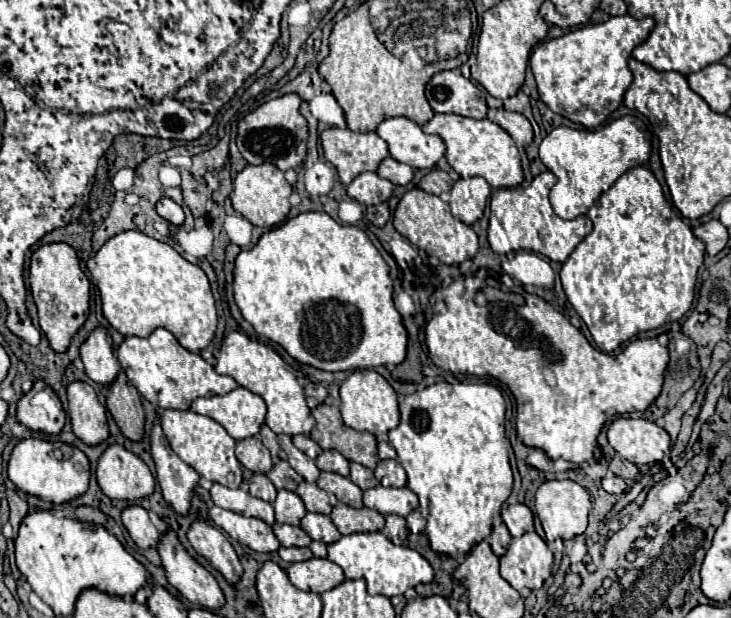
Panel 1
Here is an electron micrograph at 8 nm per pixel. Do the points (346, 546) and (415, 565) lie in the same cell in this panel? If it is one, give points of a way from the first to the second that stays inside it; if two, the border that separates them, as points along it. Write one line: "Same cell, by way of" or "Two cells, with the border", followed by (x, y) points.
Same cell, by way of (367, 551), (383, 553), (413, 558)

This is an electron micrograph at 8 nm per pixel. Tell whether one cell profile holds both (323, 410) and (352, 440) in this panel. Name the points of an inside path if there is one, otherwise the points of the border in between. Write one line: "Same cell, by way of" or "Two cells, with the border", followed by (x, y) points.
Same cell, by way of (335, 422)

